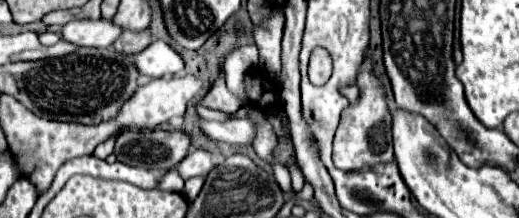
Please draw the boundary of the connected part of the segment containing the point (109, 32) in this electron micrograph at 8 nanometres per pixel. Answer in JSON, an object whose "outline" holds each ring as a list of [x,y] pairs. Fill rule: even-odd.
{"outline":[[[80,19],[70,21],[62,27],[62,39],[78,47],[110,47],[120,33],[122,33],[120,27],[114,27],[114,23],[104,19],[98,21]]]}

